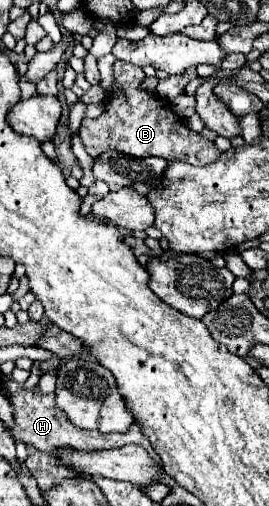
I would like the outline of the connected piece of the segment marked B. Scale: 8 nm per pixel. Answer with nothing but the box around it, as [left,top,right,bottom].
[80,61,220,165]

